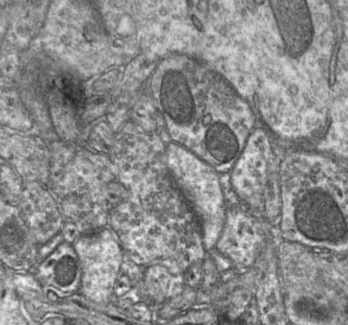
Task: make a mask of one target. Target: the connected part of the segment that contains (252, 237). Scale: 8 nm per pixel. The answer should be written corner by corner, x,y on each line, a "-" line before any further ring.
241,203
226,210
224,228
216,250
233,262
236,270
254,265
266,242
261,223

